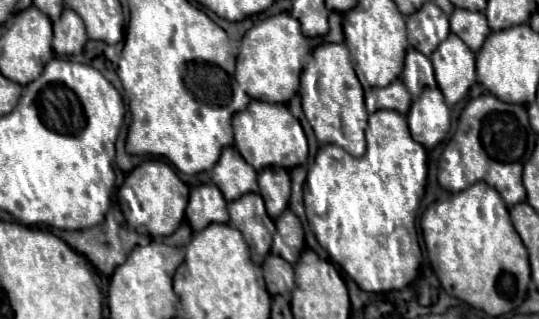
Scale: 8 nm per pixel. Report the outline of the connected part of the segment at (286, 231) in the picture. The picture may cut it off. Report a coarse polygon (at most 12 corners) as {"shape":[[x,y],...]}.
{"shape":[[290,210],[276,218],[272,252],[294,264],[304,230]]}

